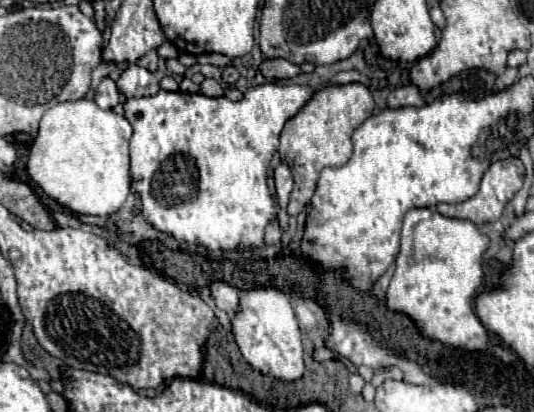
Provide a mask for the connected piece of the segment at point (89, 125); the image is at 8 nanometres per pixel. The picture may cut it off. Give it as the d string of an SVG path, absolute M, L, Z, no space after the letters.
M79 99L67 101L51 107L41 119L39 135L31 145L27 171L31 179L41 185L41 189L61 205L83 213L83 215L101 215L107 217L123 207L129 195L131 177L129 177L129 139L133 135L131 123L115 113L113 109L101 109L95 101Z

